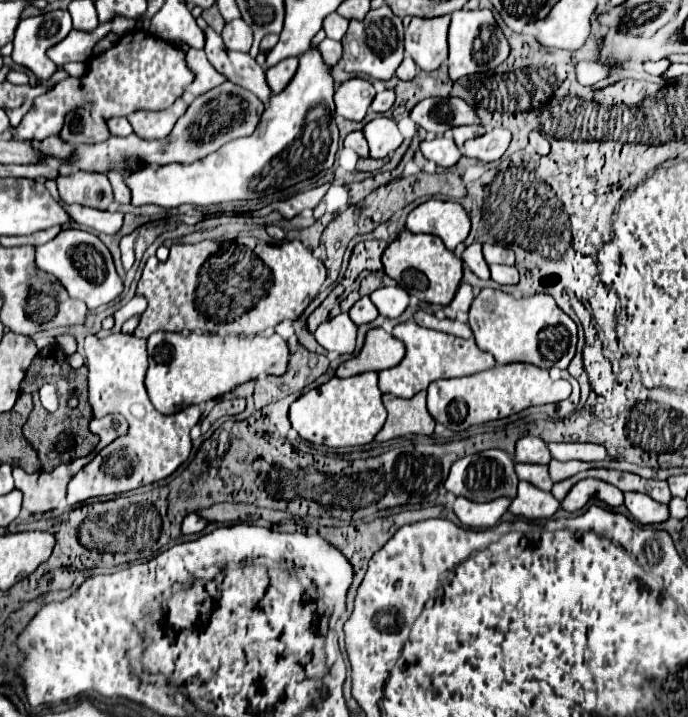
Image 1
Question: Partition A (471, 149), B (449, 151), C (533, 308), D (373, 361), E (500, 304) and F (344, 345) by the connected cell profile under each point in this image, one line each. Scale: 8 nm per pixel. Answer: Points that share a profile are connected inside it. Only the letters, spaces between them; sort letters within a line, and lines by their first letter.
A
B
C E
D
F

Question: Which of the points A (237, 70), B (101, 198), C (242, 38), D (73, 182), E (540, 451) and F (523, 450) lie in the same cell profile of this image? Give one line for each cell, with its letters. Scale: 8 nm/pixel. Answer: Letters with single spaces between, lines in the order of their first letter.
A
B D
C
E F

